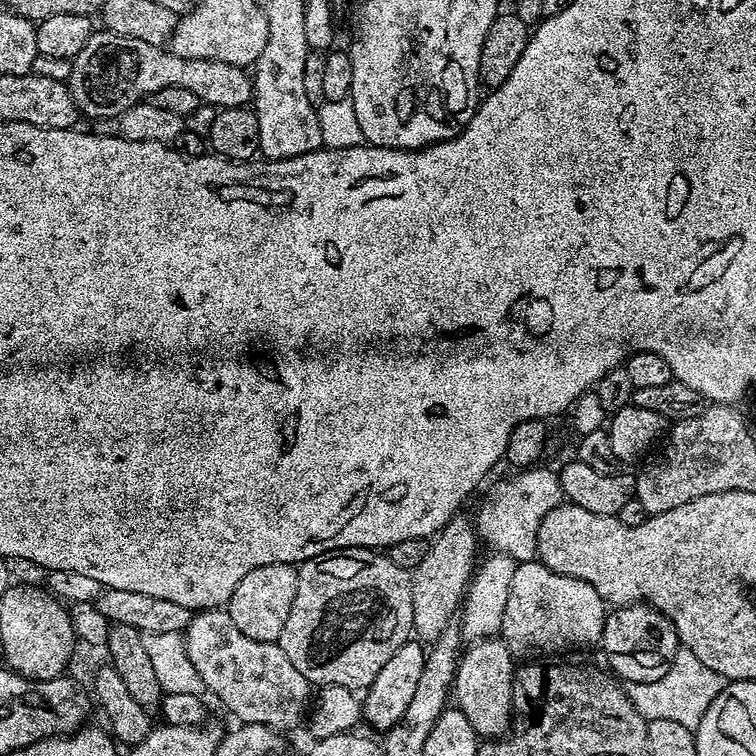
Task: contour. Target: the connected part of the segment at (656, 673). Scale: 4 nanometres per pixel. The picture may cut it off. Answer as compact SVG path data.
M637 602L616 606L604 617L602 649L604 648L604 656L608 659L607 667L621 681L641 684L662 678L674 658L677 647L674 626L668 621L668 617L650 604Z

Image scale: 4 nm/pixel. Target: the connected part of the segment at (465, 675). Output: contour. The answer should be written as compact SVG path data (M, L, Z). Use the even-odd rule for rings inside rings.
M481 638L469 643L456 661L456 677L452 681L450 692L454 697L455 707L460 708L462 714L466 714L466 722L474 726L477 737L503 737L512 723L512 676L517 670L517 665L512 664L512 659L514 659L514 653L503 639Z

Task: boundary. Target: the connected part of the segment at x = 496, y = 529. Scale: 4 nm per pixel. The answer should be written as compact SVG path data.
M544 467L523 469L496 483L474 515L477 537L485 541L491 551L506 553L517 563L535 559L538 526L542 518L563 501L559 475Z

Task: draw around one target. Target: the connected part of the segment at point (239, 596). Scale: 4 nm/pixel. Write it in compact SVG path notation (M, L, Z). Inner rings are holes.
M259 564L238 586L234 586L234 594L229 596L226 609L234 618L235 625L242 630L243 634L258 642L277 643L282 634L282 626L286 626L286 617L290 615L290 606L294 606L294 590L298 586L296 568L291 564Z

